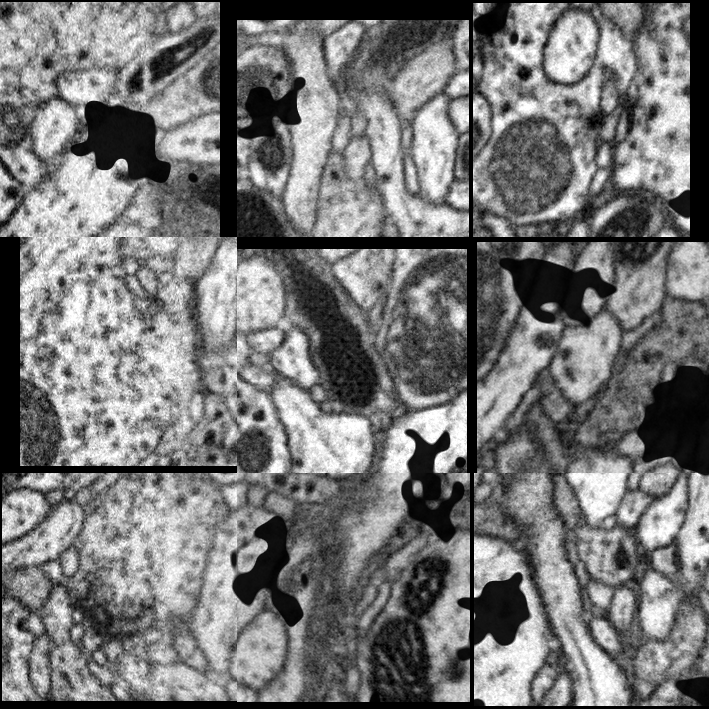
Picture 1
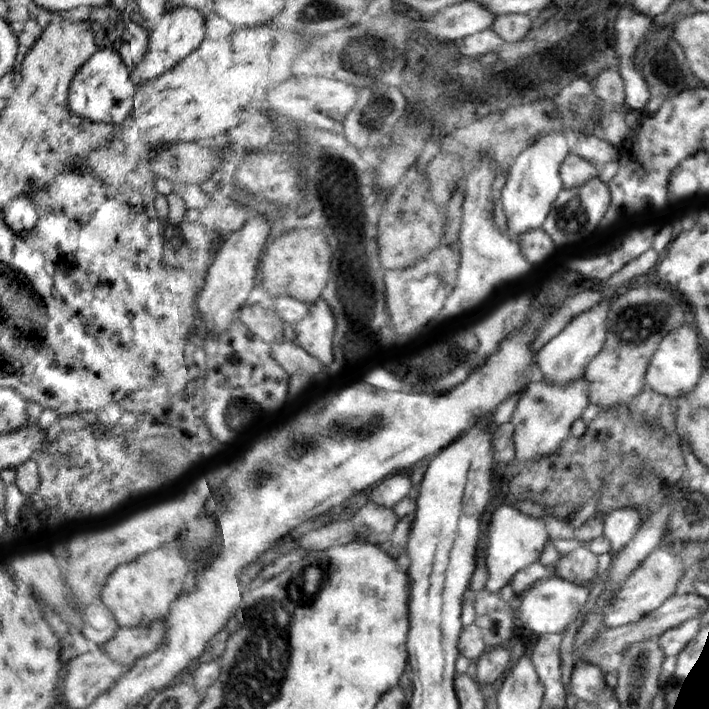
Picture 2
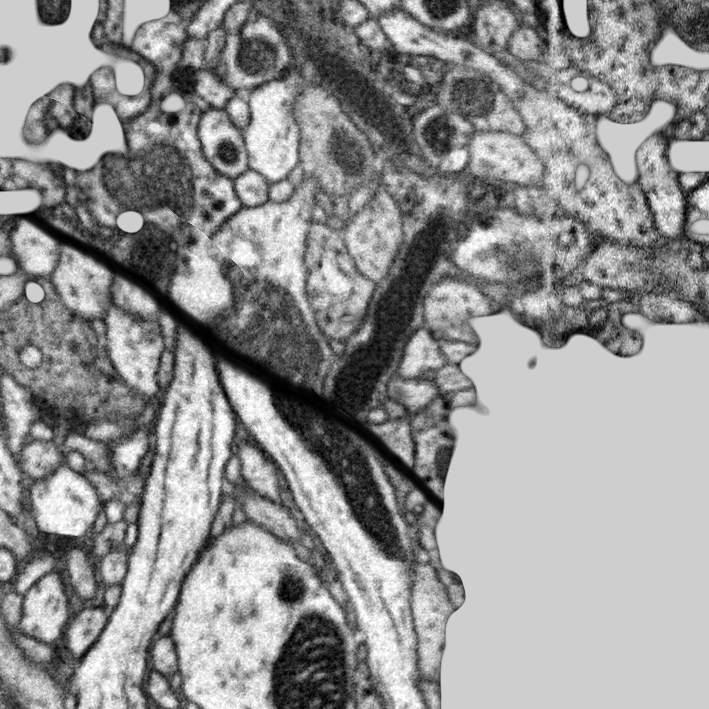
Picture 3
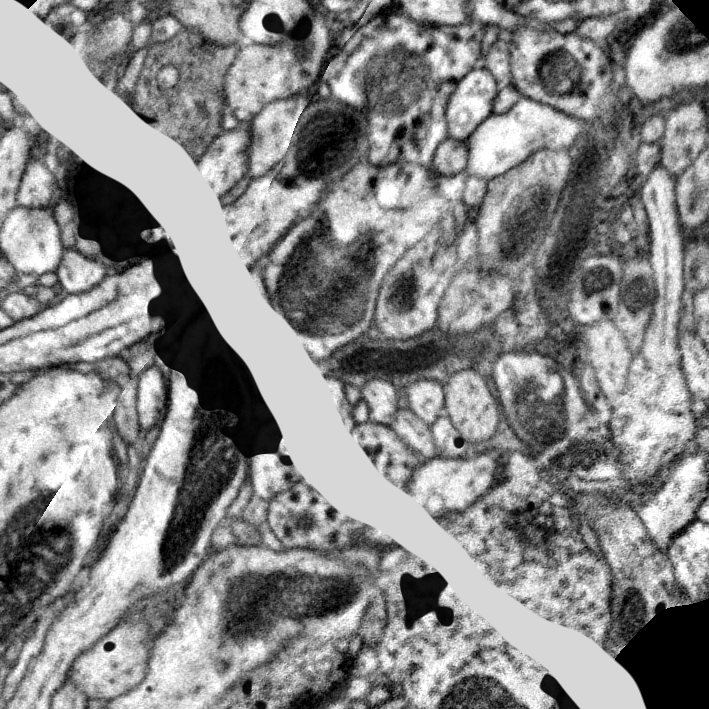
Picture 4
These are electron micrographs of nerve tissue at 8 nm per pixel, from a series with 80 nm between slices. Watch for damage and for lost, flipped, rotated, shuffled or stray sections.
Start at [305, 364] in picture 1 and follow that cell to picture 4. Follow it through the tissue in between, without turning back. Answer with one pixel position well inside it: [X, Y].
[424, 398]

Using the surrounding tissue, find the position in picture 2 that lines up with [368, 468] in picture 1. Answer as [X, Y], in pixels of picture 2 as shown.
[317, 417]

